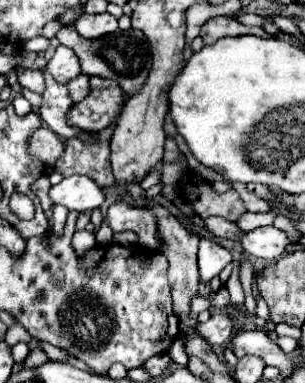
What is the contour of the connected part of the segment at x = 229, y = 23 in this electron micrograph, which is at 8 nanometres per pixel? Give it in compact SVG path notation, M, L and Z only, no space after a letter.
M218 16L218 18L210 18L204 26L202 26L202 40L204 44L212 44L212 40L218 40L222 36L242 36L242 34L256 34L256 36L268 36L262 28L250 28L240 24L236 18L232 16Z

